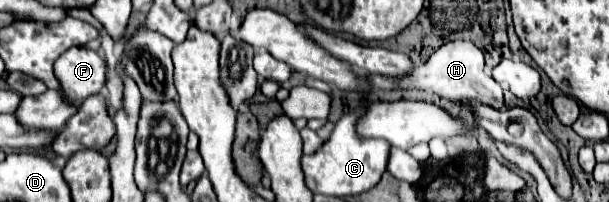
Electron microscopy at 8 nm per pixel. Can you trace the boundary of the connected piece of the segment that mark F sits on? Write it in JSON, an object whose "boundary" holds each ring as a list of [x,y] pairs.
{"boundary":[[[86,47],[68,49],[54,63],[54,73],[62,83],[64,95],[72,103],[82,103],[88,95],[100,93],[106,81],[106,61]]]}

